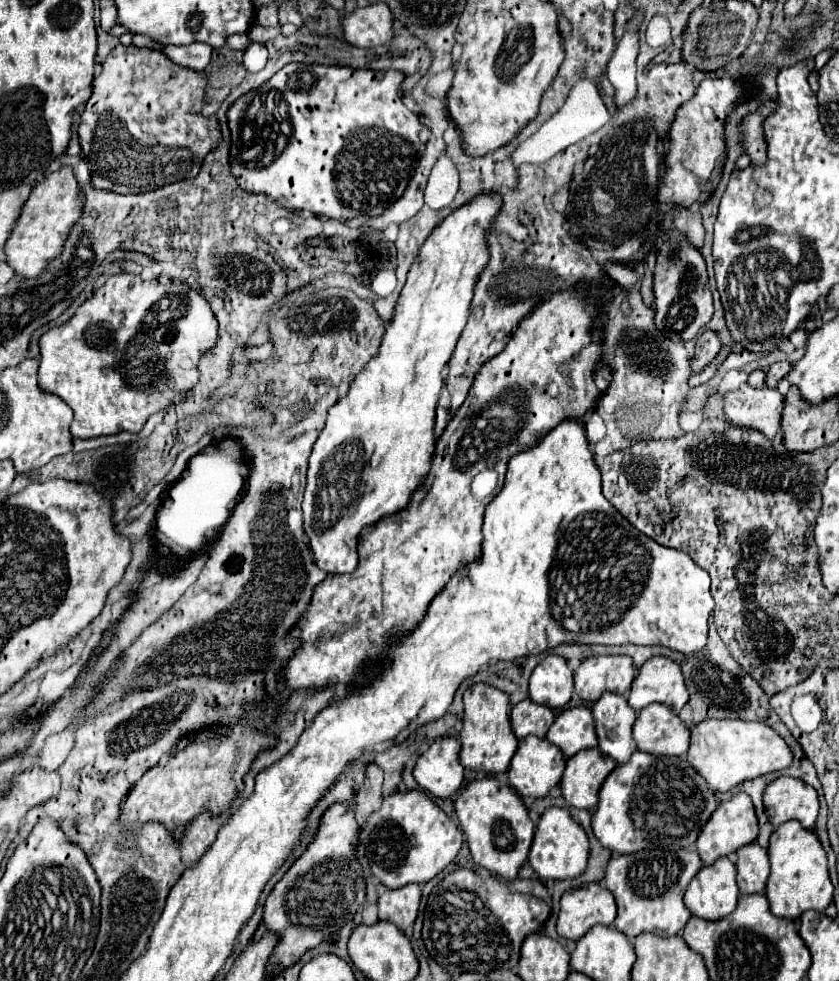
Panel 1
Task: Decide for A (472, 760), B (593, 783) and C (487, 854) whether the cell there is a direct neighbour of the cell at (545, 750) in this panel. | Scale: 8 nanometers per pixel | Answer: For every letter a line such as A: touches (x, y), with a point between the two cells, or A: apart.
A: touches (513, 755)
B: touches (563, 770)
C: touches (515, 790)

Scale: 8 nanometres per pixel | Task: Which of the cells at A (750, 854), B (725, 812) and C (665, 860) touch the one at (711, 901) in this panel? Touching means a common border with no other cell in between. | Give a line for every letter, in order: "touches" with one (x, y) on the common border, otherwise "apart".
A: touches (736, 875)
B: touches (717, 859)
C: touches (685, 891)

